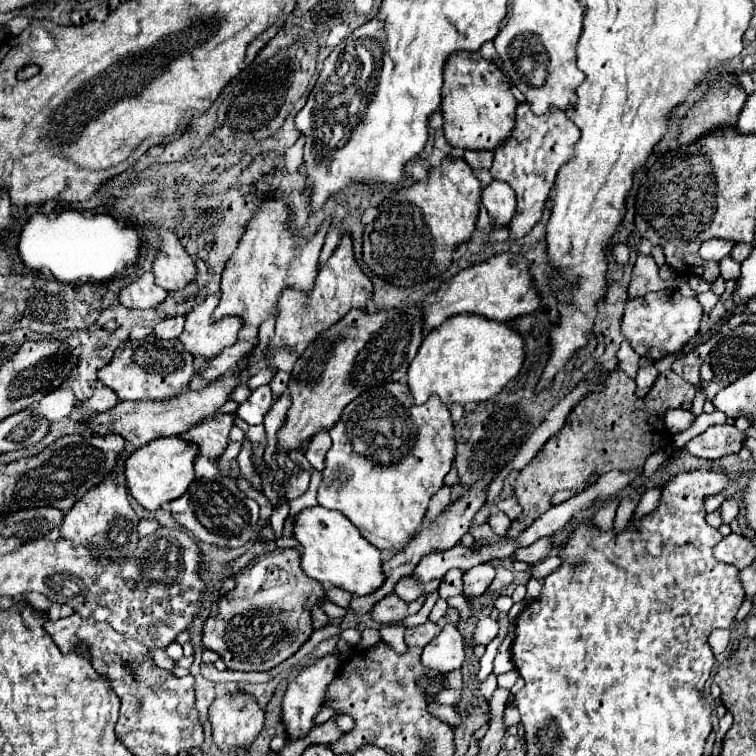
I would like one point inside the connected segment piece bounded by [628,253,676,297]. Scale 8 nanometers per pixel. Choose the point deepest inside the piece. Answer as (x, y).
(645, 278)

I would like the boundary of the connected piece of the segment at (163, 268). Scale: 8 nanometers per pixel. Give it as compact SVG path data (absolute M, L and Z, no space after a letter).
M160 229L160 247L162 249L152 265L156 285L166 291L184 289L184 285L196 277L196 265L192 265L192 259L184 253L180 239L170 229Z

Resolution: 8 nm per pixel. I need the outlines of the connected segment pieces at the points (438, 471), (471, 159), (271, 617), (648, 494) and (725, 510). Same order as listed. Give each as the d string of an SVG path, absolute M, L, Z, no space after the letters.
M386 383L374 391L362 393L346 405L340 421L328 433L332 437L332 447L326 453L318 503L348 517L378 549L402 549L408 545L422 525L428 501L444 485L444 477L454 463L456 429L450 419L450 409L440 397L430 397L424 405L416 405L406 383Z
M466 151L464 153L464 161L472 169L482 169L482 167L488 169L492 165L492 153L490 151Z
M274 549L256 557L240 575L238 585L218 601L218 613L204 621L202 643L216 651L228 669L270 671L292 657L312 635L310 611L326 593L300 569L298 549Z
M659 487L646 490L633 514L632 523L634 523L636 519L640 519L640 517L654 511L654 509L659 505L660 495L661 492Z
M728 499L728 501L724 501L722 503L722 517L724 517L724 523L730 523L736 515L738 515L738 511L740 511L740 505L738 505L738 501L736 499Z

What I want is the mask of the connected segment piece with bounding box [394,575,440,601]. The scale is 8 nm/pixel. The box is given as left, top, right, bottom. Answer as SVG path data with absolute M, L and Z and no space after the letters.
M406 575L396 583L396 593L400 597L404 597L404 601L414 601L420 595L428 595L432 591L436 591L440 585L440 581L428 581L428 583L418 583L414 577Z

